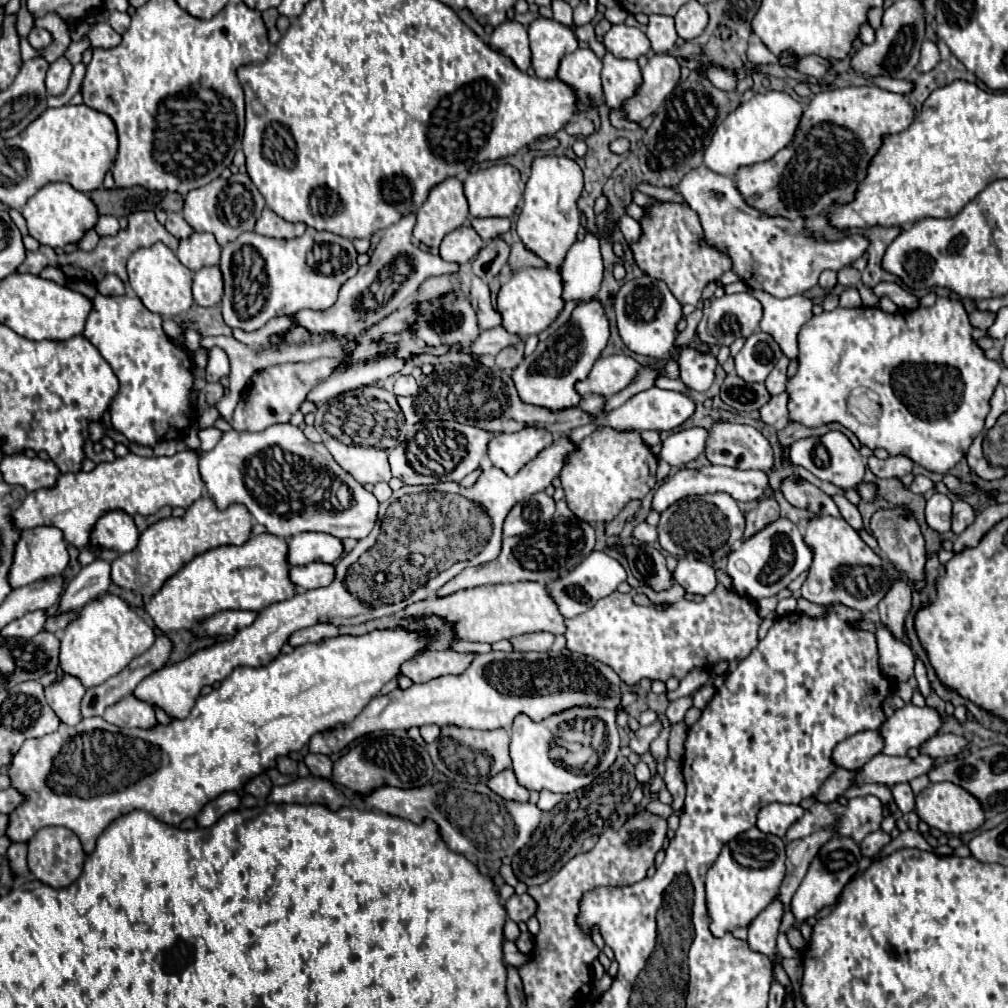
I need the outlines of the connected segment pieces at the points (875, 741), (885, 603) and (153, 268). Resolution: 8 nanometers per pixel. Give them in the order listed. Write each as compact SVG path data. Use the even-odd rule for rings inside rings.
M865 731L841 741L833 749L831 761L841 769L857 771L877 753L881 753L881 735L877 731Z
M895 581L893 589L889 589L889 593L877 605L879 623L885 625L891 631L891 635L899 641L903 641L903 619L909 609L911 609L911 589L905 581Z
M155 243L151 247L139 249L129 257L127 263L127 273L129 273L129 285L135 291L135 295L141 299L141 303L157 315L165 317L179 317L181 313L189 311L193 305L191 297L191 279L193 271L189 271L177 255L163 243Z

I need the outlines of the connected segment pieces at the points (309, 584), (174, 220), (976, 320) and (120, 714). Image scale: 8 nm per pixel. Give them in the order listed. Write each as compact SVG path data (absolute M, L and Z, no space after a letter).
M309 563L297 569L289 569L289 579L295 587L301 589L319 589L333 581L333 565L327 563Z
M167 213L165 227L177 239L185 239L185 237L189 237L193 233L193 227L183 219L181 213Z
M973 311L973 313L969 313L969 321L977 329L989 329L995 321L995 313L991 313L991 311Z
M133 695L125 697L125 701L119 701L117 705L111 705L105 711L103 719L117 727L137 727L137 729L157 727L153 707L145 705L143 701L137 701Z

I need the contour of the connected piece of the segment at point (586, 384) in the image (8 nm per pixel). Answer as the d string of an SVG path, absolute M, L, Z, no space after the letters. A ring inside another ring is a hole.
M611 355L611 357L599 357L597 365L593 365L589 377L577 385L577 391L581 395L615 395L623 391L639 373L643 365L637 363L633 357L627 355Z

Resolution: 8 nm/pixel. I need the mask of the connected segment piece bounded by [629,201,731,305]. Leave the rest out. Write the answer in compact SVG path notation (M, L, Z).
M657 201L655 205L645 207L645 215L639 219L639 225L639 241L629 243L635 263L651 279L663 281L669 287L669 291L677 297L677 301L681 301L681 305L697 305L707 283L719 281L725 271L731 271L729 253L719 251L717 247L705 241L701 221L687 203Z

